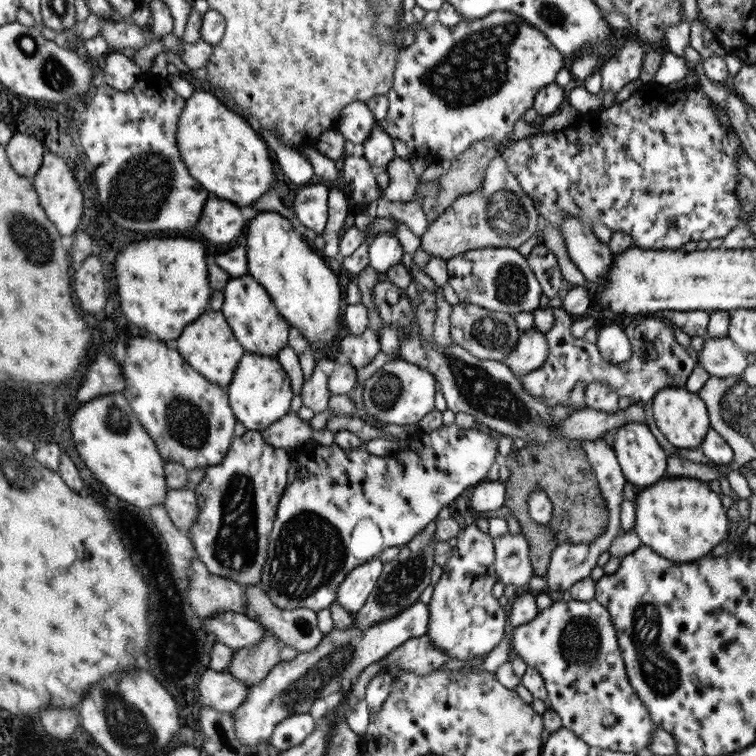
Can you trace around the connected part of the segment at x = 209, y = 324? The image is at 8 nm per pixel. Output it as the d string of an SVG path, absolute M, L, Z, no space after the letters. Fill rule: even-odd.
M208 309L193 322L189 322L187 326L183 327L176 338L176 351L205 380L224 388L230 383L235 367L245 352L244 348L241 348L241 345L235 340L222 312Z

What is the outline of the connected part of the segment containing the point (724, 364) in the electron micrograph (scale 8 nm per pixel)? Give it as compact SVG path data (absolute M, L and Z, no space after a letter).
M705 336L701 349L696 352L695 365L701 366L709 377L727 378L739 376L750 362L750 357L729 337Z

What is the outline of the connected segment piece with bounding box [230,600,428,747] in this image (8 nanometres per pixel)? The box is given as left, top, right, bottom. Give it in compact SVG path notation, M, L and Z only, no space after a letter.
M417 600L397 615L374 622L365 630L354 626L353 615L351 619L347 629L341 631L333 626L327 634L322 634L313 650L299 652L291 661L280 660L263 680L251 684L241 704L230 711L233 732L241 745L255 747L268 740L278 722L292 714L308 712L312 701L336 692L343 682L357 679L366 666L378 662L407 639L425 635L428 614L427 606Z

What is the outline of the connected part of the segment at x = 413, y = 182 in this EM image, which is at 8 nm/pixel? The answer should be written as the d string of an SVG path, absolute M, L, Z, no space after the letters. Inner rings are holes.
M393 155L383 169L388 174L388 183L382 188L382 197L389 201L412 201L416 194L418 178L413 173L408 159Z

